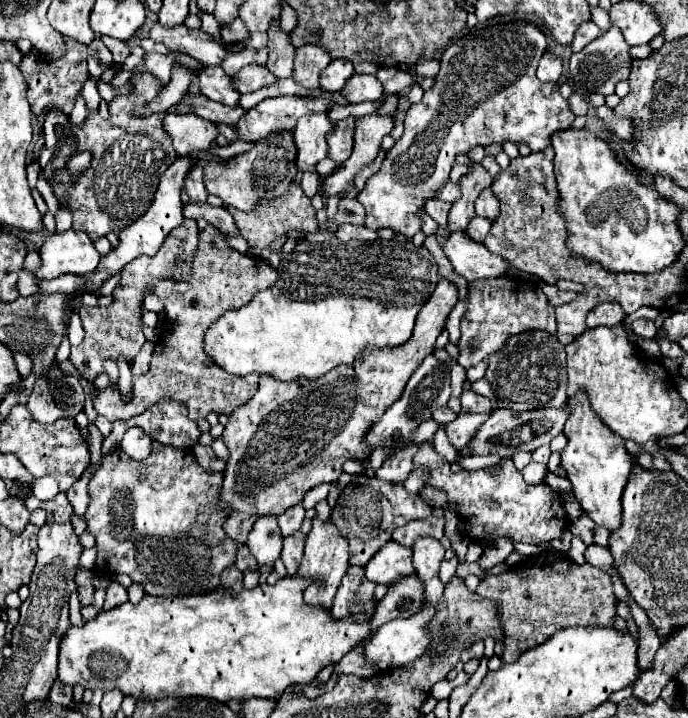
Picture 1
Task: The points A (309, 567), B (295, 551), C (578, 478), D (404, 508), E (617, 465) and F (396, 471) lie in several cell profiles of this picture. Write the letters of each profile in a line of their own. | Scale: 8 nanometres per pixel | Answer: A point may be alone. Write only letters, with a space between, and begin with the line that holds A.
A
B
C E
D
F

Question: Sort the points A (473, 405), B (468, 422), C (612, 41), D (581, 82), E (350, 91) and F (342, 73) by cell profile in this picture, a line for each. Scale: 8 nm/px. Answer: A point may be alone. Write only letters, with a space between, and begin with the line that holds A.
A
B
C D
E
F

